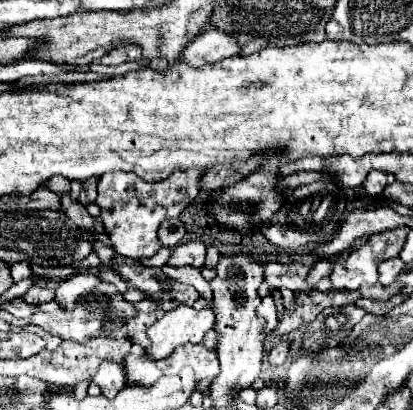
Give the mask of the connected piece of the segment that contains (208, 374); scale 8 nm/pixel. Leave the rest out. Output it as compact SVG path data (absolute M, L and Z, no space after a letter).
M202 344L178 346L168 358L158 360L156 364L164 374L178 374L184 366L192 366L198 380L202 378L212 380L220 372L220 366L216 362L216 352L204 348Z

